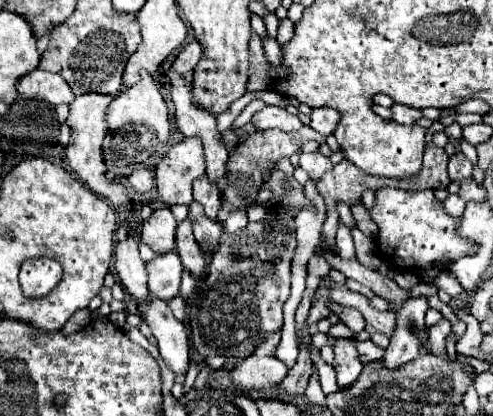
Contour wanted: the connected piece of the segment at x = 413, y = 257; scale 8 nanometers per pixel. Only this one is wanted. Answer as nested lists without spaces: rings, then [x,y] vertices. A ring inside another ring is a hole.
[[[382,187],[376,191],[376,203],[370,211],[372,221],[378,225],[378,249],[384,259],[400,269],[416,269],[456,261],[462,255],[472,253],[472,241],[456,235],[458,219],[444,213],[442,203],[428,191],[400,191]]]

